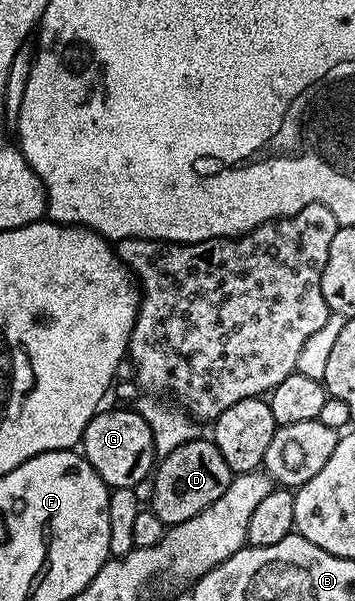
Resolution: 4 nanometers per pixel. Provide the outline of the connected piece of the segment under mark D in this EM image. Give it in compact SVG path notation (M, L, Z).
M197 439L190 443L182 443L170 455L159 458L150 477L152 485L152 502L150 508L158 519L162 519L165 527L178 523L186 523L186 519L194 519L206 507L214 503L214 499L222 496L222 491L230 487L233 479L232 468L222 459L222 451L210 439Z

